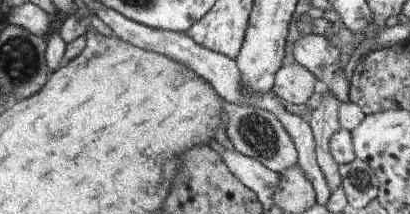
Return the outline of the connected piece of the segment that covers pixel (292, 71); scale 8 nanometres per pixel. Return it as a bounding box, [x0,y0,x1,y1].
[271,63,320,105]

